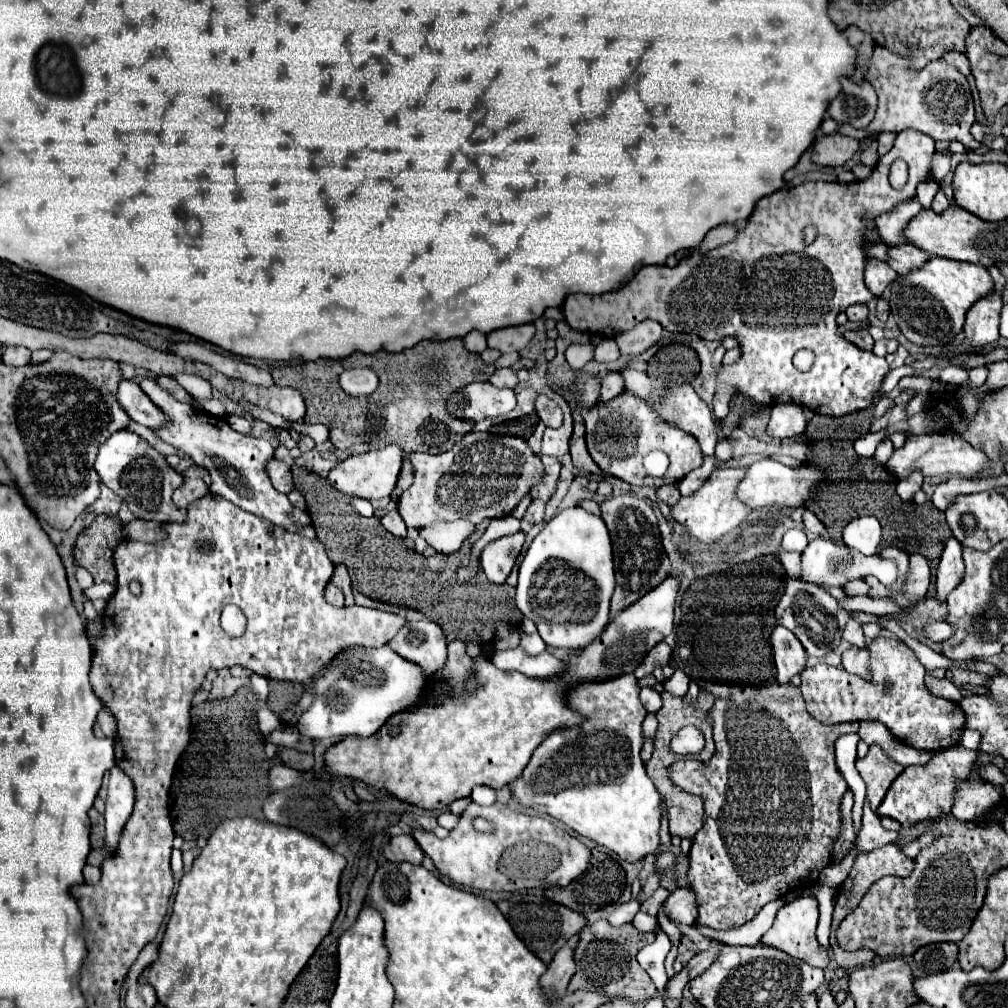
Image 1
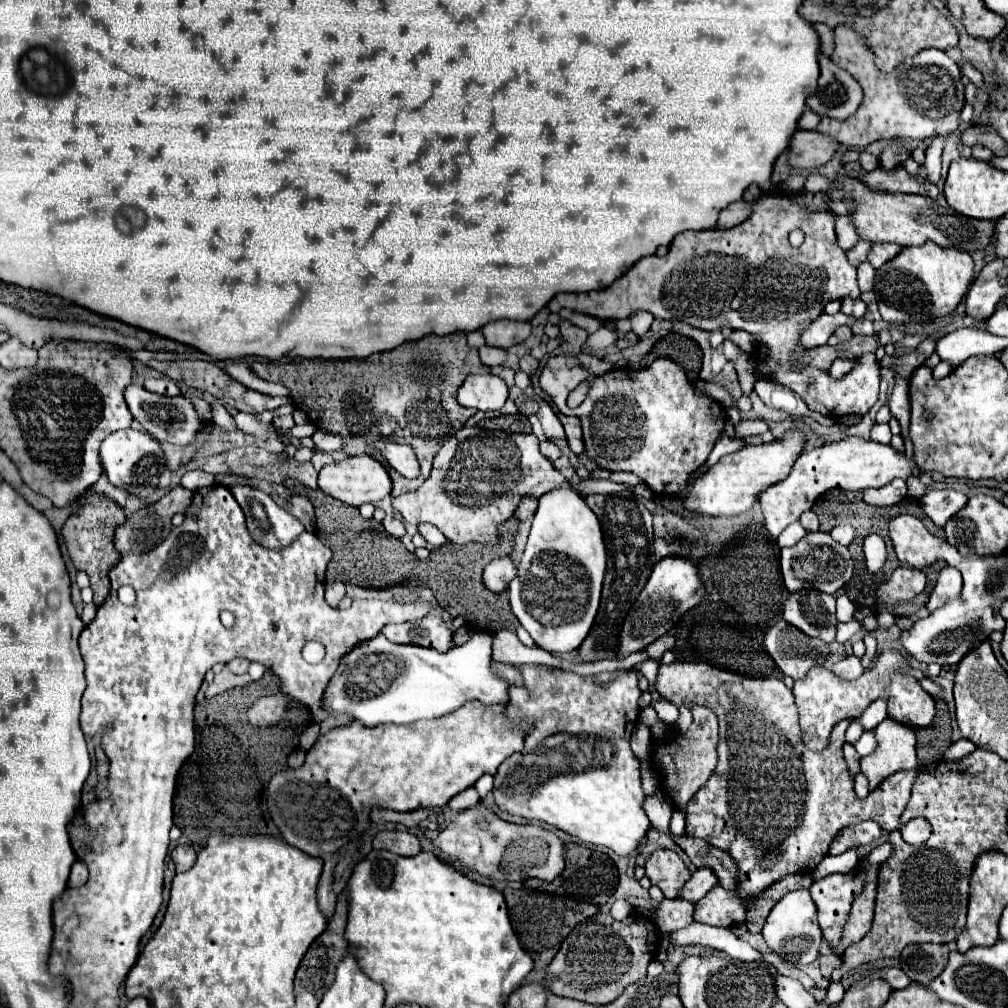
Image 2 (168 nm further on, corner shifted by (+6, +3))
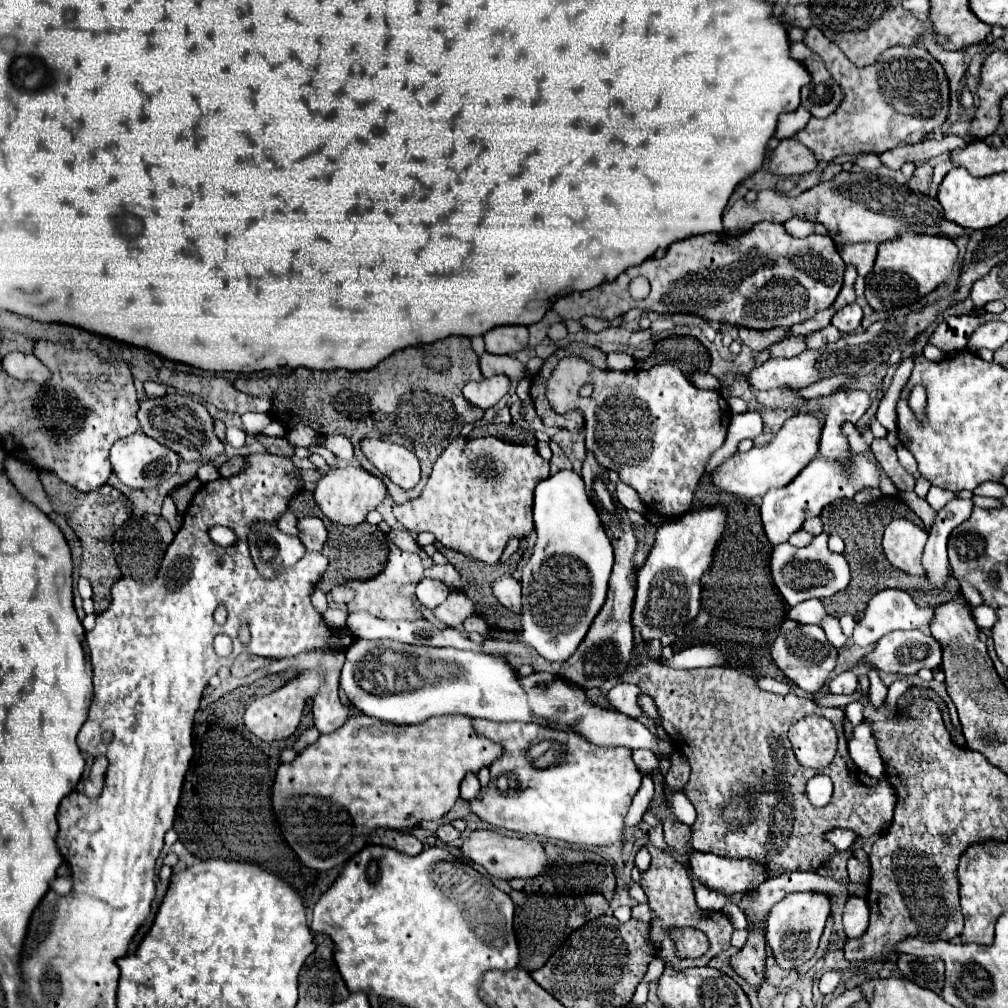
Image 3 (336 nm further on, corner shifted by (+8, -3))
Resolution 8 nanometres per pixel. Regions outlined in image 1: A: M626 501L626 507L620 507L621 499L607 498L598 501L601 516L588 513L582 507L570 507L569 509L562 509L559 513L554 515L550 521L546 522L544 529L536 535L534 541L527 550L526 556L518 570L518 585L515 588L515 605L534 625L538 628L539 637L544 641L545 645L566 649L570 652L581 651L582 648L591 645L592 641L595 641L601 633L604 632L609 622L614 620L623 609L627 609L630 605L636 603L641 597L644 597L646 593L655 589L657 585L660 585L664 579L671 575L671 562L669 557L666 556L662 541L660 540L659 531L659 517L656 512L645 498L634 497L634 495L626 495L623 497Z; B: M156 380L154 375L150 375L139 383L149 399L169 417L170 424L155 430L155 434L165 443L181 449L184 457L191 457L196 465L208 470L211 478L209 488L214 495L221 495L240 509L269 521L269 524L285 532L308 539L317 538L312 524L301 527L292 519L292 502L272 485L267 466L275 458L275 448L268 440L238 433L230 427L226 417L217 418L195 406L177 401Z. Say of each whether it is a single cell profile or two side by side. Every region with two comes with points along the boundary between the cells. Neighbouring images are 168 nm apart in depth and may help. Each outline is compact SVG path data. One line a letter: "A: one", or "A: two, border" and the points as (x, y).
A: two, border (601, 516), (610, 539), (614, 576), (614, 587), (609, 602), (609, 621)
B: one

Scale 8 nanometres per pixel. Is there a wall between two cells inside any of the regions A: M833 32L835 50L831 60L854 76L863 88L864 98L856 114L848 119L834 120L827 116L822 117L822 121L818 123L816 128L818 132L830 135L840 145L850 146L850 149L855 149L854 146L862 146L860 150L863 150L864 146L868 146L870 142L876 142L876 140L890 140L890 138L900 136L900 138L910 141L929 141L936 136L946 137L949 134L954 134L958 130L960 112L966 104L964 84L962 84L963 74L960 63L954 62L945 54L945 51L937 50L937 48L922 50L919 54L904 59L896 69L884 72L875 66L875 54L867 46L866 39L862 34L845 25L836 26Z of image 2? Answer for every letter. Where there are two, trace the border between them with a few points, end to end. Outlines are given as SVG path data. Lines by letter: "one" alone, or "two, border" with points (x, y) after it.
A: one

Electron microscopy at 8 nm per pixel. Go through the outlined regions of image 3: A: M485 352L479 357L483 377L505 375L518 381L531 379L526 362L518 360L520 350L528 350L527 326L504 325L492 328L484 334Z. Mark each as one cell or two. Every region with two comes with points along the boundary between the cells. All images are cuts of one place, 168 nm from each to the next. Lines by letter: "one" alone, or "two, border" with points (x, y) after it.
A: two, border (485, 351), (497, 354), (514, 354), (517, 356)

